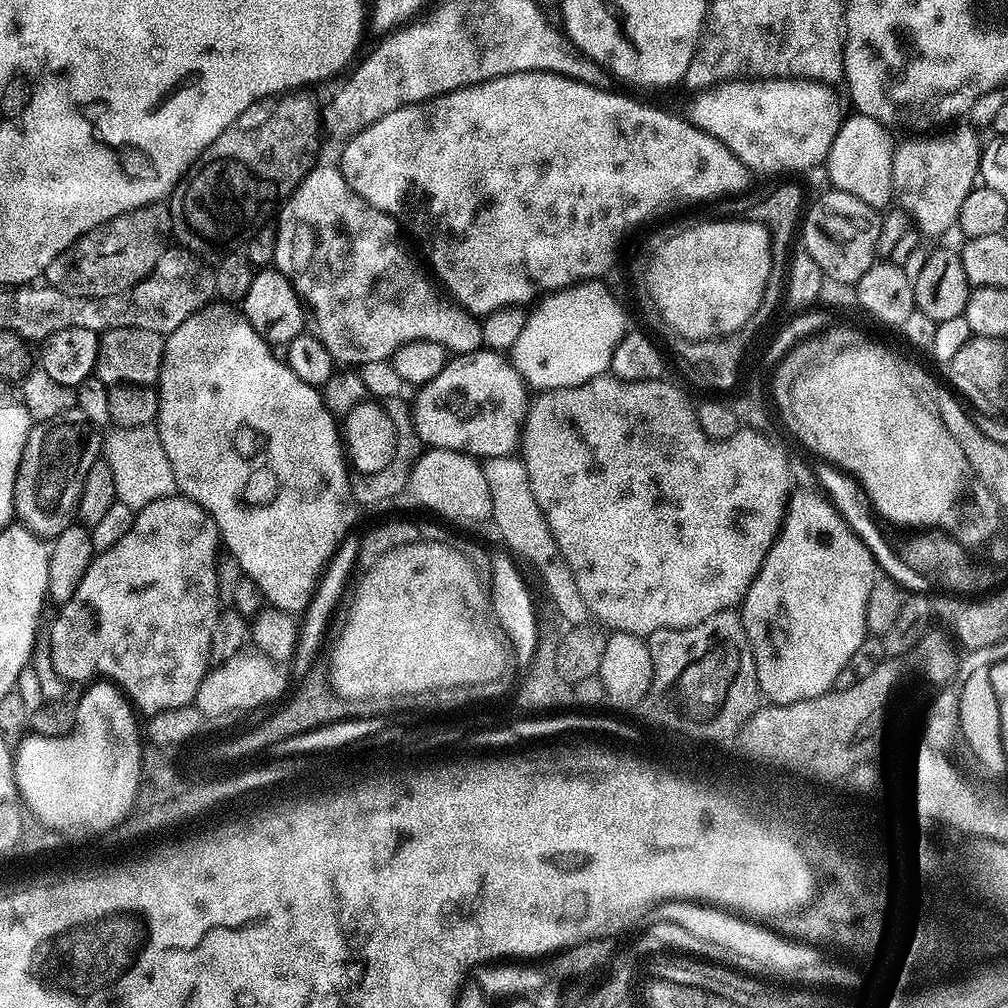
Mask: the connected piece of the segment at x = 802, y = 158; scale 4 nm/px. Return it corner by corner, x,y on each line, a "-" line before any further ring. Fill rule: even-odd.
737,78
697,91
688,104
686,116
695,128
718,138
753,173
804,172
827,161
830,146
834,146
834,138
846,119
836,91
835,87
818,80
803,78

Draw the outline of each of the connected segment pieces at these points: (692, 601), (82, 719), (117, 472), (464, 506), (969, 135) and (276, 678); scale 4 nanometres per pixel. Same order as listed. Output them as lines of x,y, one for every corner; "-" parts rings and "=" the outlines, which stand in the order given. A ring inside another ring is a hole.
605,374
582,382
578,386
570,386
569,388
549,387
547,390
544,390
548,392
542,393
541,396
531,397
530,403
523,413
522,427
518,435
518,456
524,462
526,478
530,484
534,502
538,506
538,510
544,515
546,526
552,535
552,541
556,543
556,551
562,561
563,567
572,575
572,581
575,582
578,588
578,594
582,598
582,602
588,607
588,611
593,617
597,616
601,620
599,623
605,629
611,630
612,632
629,632
641,638
647,638
651,632
666,630
667,628
689,628
706,618
710,618
716,612
727,612
735,609
743,601
744,595
748,592
748,587
754,582
754,578
760,572
760,567
763,566
764,560
768,557
768,552
772,549
773,542
780,535
780,529
790,495
790,487
788,488
788,460
784,457
782,449
775,448
762,433
750,432
754,430
738,430
733,436
725,440
711,440
702,430
702,426
698,426
698,418
696,417
696,409
693,401
688,401
688,396
682,389
675,388
674,385
667,384
666,381
667,379
661,378
658,380
647,380
646,382
626,382
625,380
618,379
617,376
=
96,680
93,681
84,691
77,710
76,724
68,735
64,737
46,737
44,735
35,734
33,732
27,733
23,739
19,741
20,745
15,745
14,748
14,763
16,765
16,790
19,799
22,801
23,807
29,813
32,812
37,817
35,818
39,823
45,824
53,830
65,830
67,828
104,828
105,825
112,824
116,821
117,816
124,813
125,808
128,808
128,803
132,800
133,788
136,786
137,774
137,750
136,744
142,739
142,730
138,728
136,720
137,713
135,712
132,702
123,693
123,689
119,685
115,685
109,680
=
155,424
113,427
111,431
102,440
102,458
114,478
114,490
119,503
139,510
150,506
150,502
158,502
158,498
177,495
174,470
170,466
170,458
166,458
166,450
162,450
162,438
=
428,448
420,457
415,457
412,470
408,473
407,491
424,508
441,512
448,520
492,520
490,486
486,482
483,467
466,452
455,452
445,448
=
970,126
955,128
949,129
948,134
938,132
927,136
908,138
908,141
901,145
899,143
893,151
892,182
895,195
901,207
912,216
917,229
926,236
927,234
942,234
951,225
953,227
957,223
962,202
972,192
979,177
980,154
982,151
982,142
977,138
979,135
=
245,650
226,658
226,662
209,667
198,686
194,701
196,709
205,718
228,716
231,712
248,712
251,708
260,708
271,700
279,701
285,695
284,687
288,676
277,661
266,658
266,654
255,650
-
282,695
280,698
279,696

